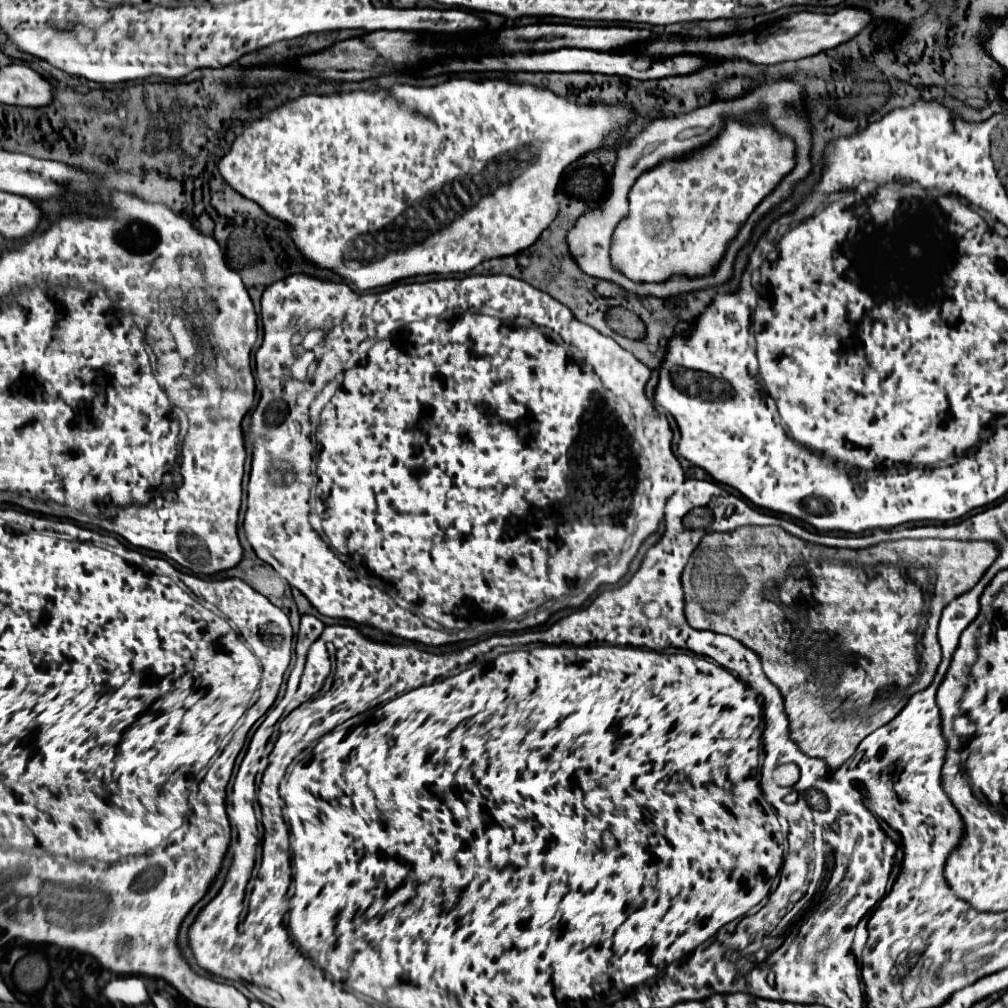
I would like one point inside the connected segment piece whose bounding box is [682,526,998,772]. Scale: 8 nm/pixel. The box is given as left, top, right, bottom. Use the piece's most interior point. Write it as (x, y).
(870, 612)

